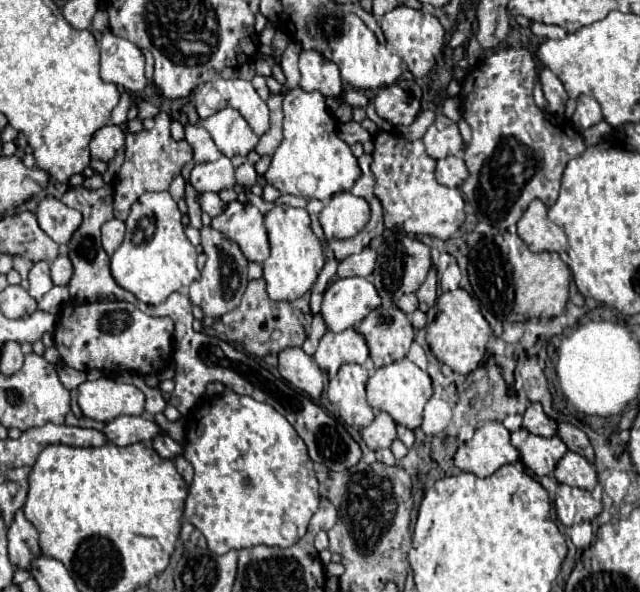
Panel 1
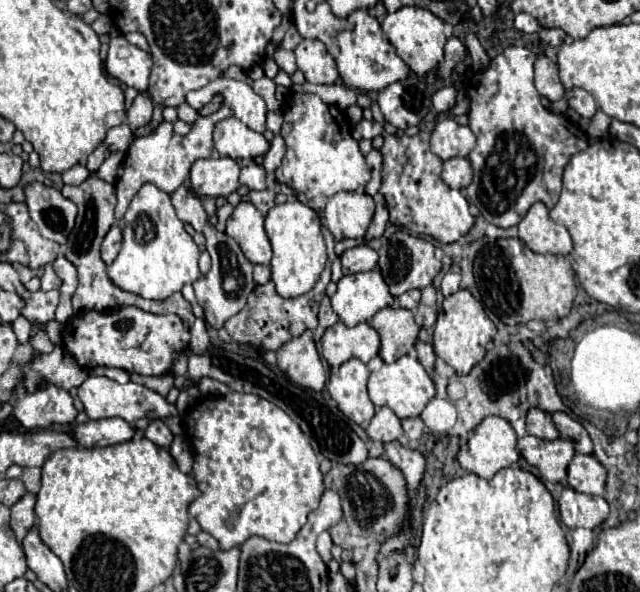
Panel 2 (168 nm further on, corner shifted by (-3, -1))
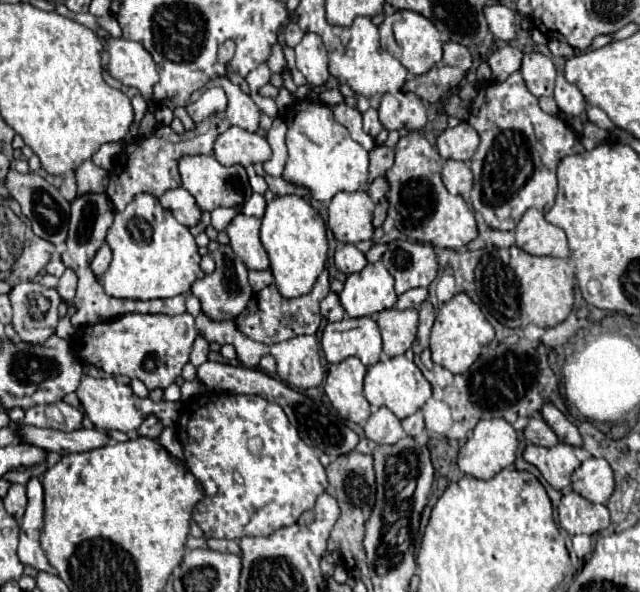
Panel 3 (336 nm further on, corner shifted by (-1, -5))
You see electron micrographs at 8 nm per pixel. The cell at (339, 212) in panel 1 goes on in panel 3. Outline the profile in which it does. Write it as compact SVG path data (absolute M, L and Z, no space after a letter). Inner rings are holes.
M364 190L338 192L328 206L328 226L340 242L358 244L372 240L372 212L374 204Z

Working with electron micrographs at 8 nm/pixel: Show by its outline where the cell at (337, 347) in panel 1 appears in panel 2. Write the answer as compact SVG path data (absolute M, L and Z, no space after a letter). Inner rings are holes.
M336 322L322 336L322 356L332 368L338 368L350 358L358 358L366 364L378 354L378 350L378 332L368 322L360 322L352 328L344 326L342 322Z

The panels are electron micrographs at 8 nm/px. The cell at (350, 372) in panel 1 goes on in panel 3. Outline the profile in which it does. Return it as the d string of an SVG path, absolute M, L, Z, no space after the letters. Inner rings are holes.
M350 356L340 364L330 366L324 392L330 398L332 406L344 420L362 424L370 416L370 404L362 394L362 380L366 374L366 366Z

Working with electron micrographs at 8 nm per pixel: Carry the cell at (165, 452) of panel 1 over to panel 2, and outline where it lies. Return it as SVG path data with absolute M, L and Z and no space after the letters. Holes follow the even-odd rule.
M154 420L154 422L146 428L144 436L146 436L148 440L152 440L152 442L154 442L156 446L160 446L160 448L170 448L170 444L172 444L172 440L174 440L172 432L168 430L168 426L166 426L162 420Z

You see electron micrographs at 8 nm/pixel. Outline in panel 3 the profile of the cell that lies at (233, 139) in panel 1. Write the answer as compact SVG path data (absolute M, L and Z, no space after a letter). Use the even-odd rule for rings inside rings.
M238 126L228 128L224 134L218 136L214 144L216 160L226 166L230 164L250 166L256 162L266 162L270 154L272 150L270 150L266 136L242 130Z

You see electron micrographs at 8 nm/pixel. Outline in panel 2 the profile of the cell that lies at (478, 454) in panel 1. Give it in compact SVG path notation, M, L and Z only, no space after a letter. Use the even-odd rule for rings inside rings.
M488 416L468 440L468 454L458 456L464 470L490 480L498 470L518 462L516 432L500 416Z

